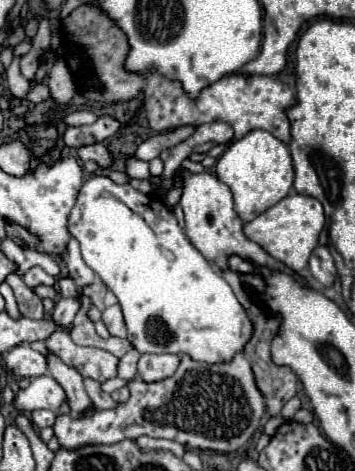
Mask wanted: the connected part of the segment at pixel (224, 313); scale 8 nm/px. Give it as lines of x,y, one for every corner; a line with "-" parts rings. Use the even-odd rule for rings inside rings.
91,175
69,215
69,233
79,241
83,261
115,293
123,309
129,341
139,353
185,353
195,361
223,363
243,351
253,325
227,281
191,245
175,215
157,195
135,191
129,183
115,185
107,177

